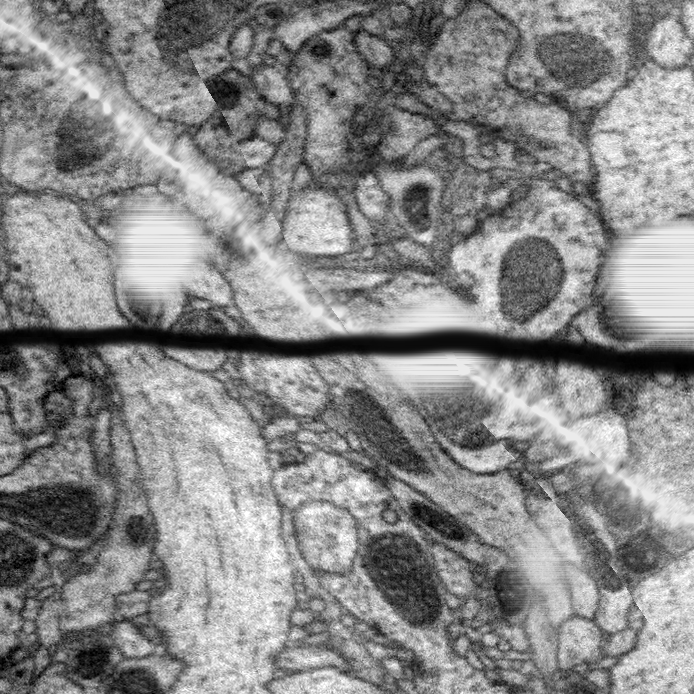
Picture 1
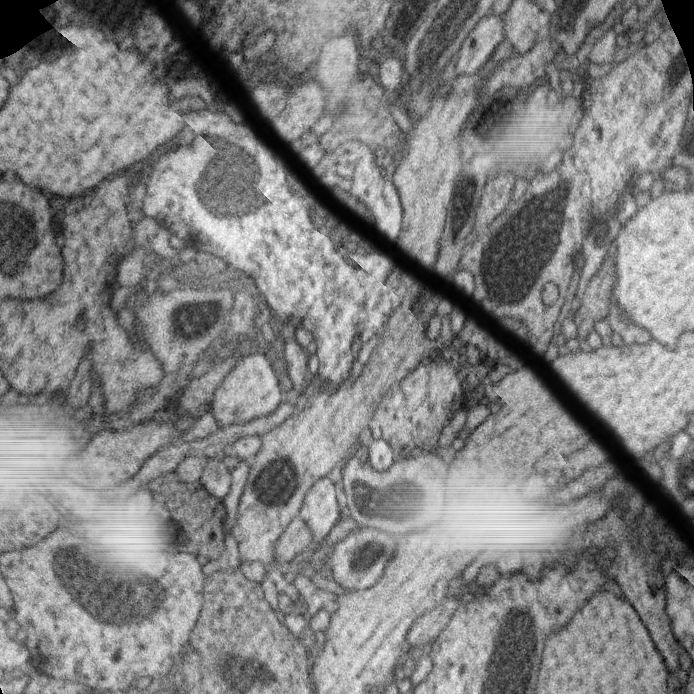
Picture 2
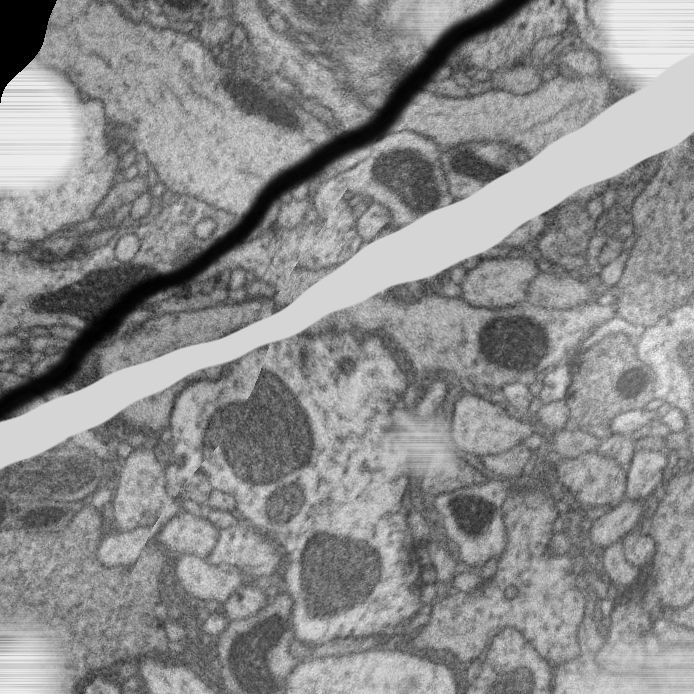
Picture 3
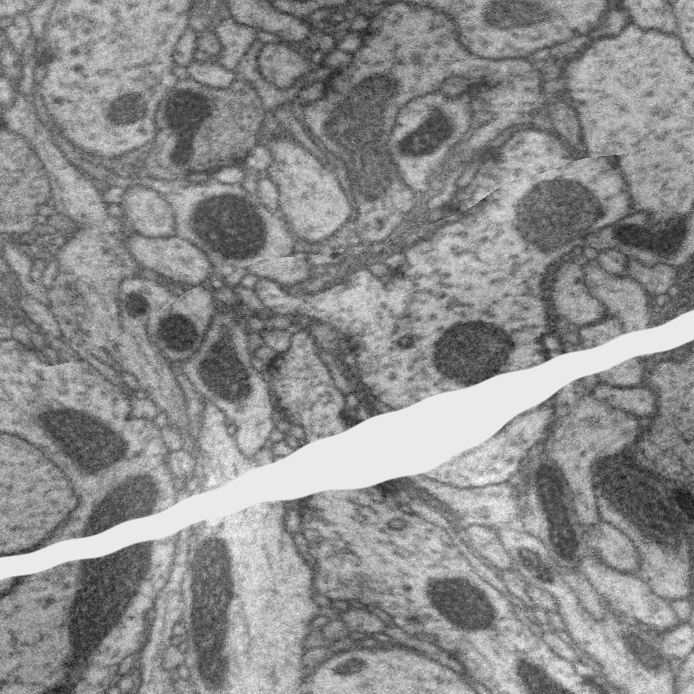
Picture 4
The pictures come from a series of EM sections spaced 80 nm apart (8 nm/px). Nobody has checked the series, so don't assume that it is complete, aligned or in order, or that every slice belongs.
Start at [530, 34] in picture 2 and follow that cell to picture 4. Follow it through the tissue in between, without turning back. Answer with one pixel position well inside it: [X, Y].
[629, 595]

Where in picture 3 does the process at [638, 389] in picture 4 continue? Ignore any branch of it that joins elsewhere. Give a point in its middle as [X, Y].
[122, 548]

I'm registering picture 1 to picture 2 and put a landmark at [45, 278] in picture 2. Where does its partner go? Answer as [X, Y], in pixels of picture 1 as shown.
[522, 78]

